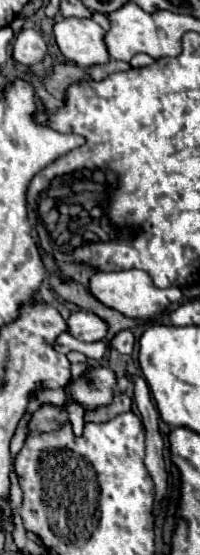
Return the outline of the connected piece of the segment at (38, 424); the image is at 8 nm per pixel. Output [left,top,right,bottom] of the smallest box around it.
[28,405,68,433]

